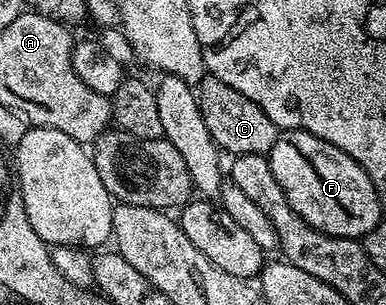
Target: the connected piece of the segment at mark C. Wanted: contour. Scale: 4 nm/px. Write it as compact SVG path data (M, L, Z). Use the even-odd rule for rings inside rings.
M205 74L204 78L194 87L198 103L198 109L201 110L202 119L206 123L206 128L210 131L211 137L220 148L221 152L229 156L238 155L267 155L276 144L278 128L266 113L250 97L242 97L238 89L230 89L226 81L218 77Z

